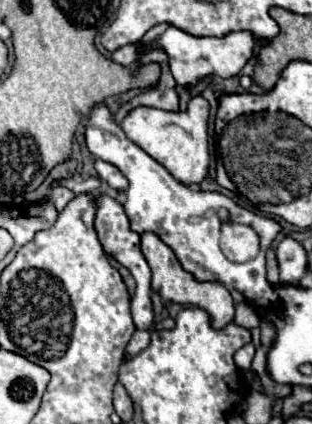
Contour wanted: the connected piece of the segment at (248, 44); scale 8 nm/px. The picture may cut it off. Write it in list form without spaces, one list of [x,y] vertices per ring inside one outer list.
[[[169,27],[157,41],[167,53],[169,53],[169,67],[177,81],[177,85],[193,85],[197,79],[213,73],[219,77],[233,77],[239,75],[243,65],[253,55],[255,37],[249,31],[231,31],[223,37],[195,37],[191,33],[185,33],[177,27]]]

